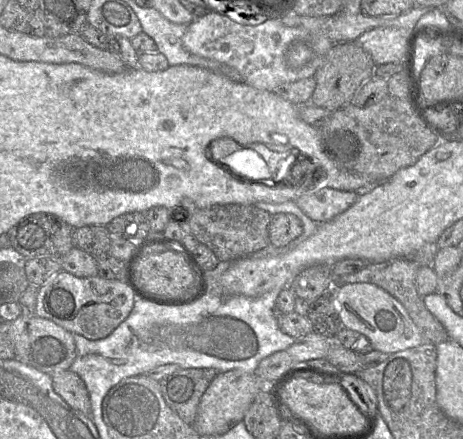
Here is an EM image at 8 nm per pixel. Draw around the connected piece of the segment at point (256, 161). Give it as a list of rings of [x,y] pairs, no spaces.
[[[236,146],[236,148],[242,148],[234,151],[232,154],[223,157],[220,159],[219,163],[225,166],[232,174],[234,175],[245,175],[249,176],[252,179],[265,179],[265,180],[273,180],[274,182],[278,182],[277,171],[279,171],[278,165],[273,169],[271,167],[271,157],[270,157],[270,165],[264,160],[264,158],[253,149],[245,149],[244,146]]]

